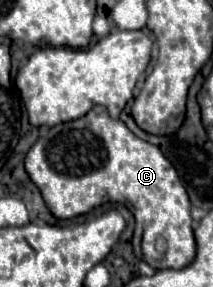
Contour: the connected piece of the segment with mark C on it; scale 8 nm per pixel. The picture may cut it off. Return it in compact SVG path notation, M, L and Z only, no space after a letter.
M93 106L85 116L63 122L57 126L51 126L45 136L39 136L39 140L31 146L31 150L25 156L25 170L29 178L39 188L45 204L49 206L51 214L55 218L75 218L79 214L85 214L101 204L101 198L107 200L123 200L133 210L137 210L139 216L143 216L143 240L141 250L143 258L149 266L161 270L161 268L185 268L191 264L195 256L195 240L193 240L193 220L189 214L191 202L189 196L173 168L173 164L163 156L163 152L137 138L121 120L113 120L107 114L105 106Z

